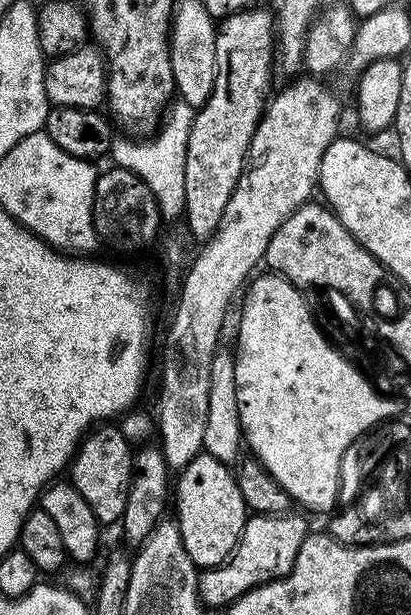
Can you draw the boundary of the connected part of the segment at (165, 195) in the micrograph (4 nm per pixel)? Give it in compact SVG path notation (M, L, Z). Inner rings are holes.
M175 102L150 138L122 138L112 143L110 159L118 167L129 170L149 186L164 221L182 221L185 216L185 150L189 146L189 130L193 126L196 109L182 102Z

